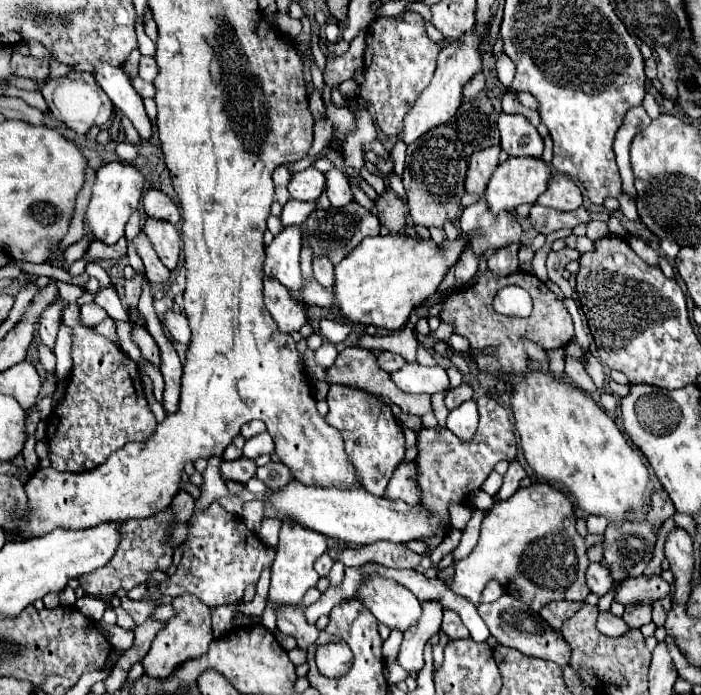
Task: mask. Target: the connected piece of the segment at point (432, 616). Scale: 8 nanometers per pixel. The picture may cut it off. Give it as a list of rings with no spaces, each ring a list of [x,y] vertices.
[[[422,603],[422,617],[416,625],[412,625],[404,633],[404,641],[400,645],[398,653],[398,663],[404,667],[404,671],[410,673],[420,673],[424,667],[424,657],[422,649],[426,641],[440,631],[440,621],[442,621],[442,607],[438,603]]]

